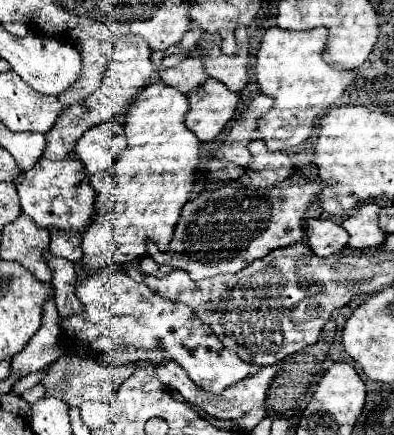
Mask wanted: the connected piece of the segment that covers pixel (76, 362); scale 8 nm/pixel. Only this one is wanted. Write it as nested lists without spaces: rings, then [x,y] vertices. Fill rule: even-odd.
[[[62,356],[56,362],[48,364],[40,384],[46,388],[46,394],[62,398],[68,406],[80,406],[86,400],[106,400],[112,392],[116,392],[116,378],[112,376],[112,366],[104,366],[96,360],[78,356]],[[108,377],[115,384],[108,382]]]

